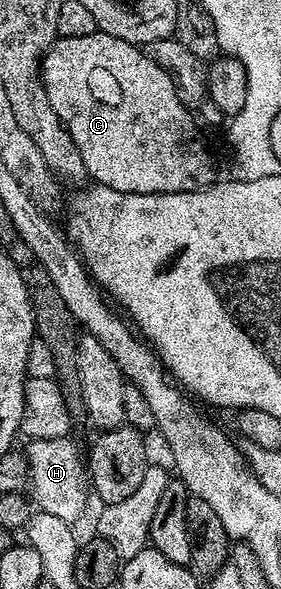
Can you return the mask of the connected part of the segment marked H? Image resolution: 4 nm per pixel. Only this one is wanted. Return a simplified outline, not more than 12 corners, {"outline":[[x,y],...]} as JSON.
{"outline":[[66,436],[26,446],[29,497],[69,523],[89,477]]}

